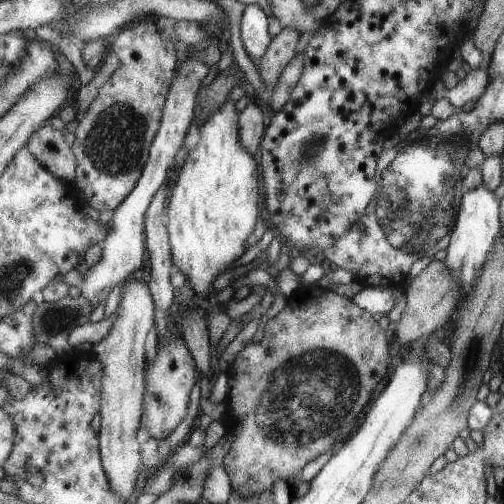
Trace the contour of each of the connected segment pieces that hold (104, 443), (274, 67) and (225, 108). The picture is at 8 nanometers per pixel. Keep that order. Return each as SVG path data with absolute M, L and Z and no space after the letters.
M140 272L124 281L119 302L120 312L107 337L92 349L91 354L104 364L104 398L102 405L102 426L99 432L104 468L114 490L125 501L134 494L134 474L142 466L140 442L134 442L140 428L140 412L144 406L144 356L146 356L146 334L154 326L155 299L144 280L136 280Z
M296 30L282 31L271 40L271 45L268 46L267 53L261 58L259 65L260 78L263 80L266 87L272 90L280 78L280 74L286 65L296 56L296 46L300 32Z
M226 99L218 110L206 118L206 122L198 126L198 142L188 150L186 160L175 177L165 215L173 265L186 276L187 285L194 288L192 292L206 294L206 298L214 290L215 279L227 272L241 258L242 252L246 253L246 238L254 232L252 228L258 218L258 196L262 182L258 182L258 164L240 142L238 118L236 102Z

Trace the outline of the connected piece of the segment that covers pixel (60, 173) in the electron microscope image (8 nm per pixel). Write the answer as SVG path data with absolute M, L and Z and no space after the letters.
M43 126L29 142L32 154L39 158L58 178L77 182L78 157L62 131L54 126Z

